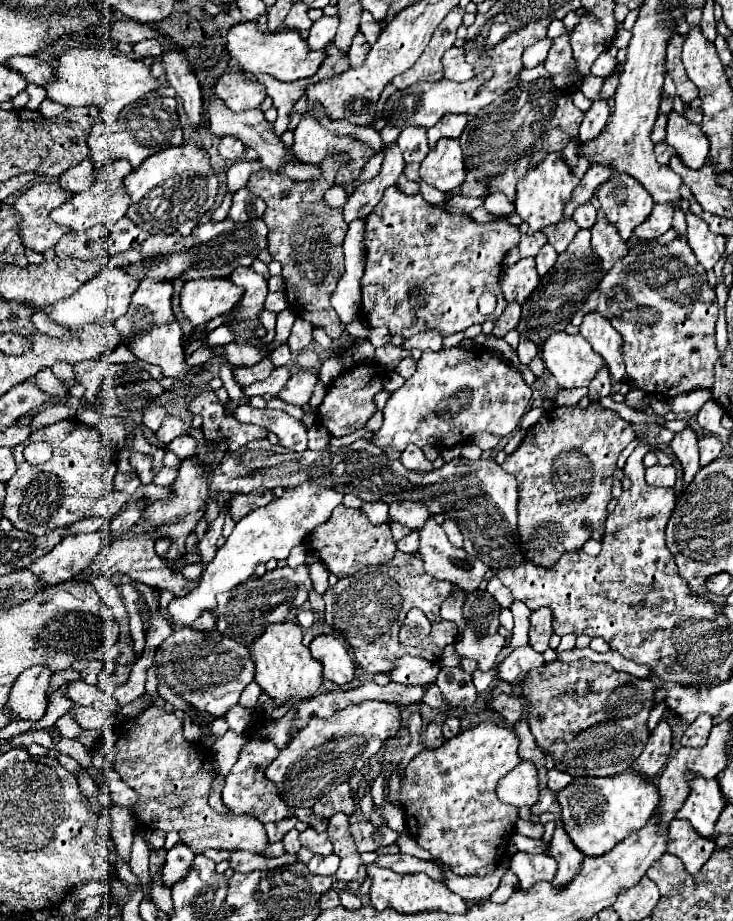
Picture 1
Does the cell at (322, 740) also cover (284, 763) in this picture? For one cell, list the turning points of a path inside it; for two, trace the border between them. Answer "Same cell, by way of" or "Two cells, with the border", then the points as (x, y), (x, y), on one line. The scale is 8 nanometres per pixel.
Same cell, by way of (305, 747)

